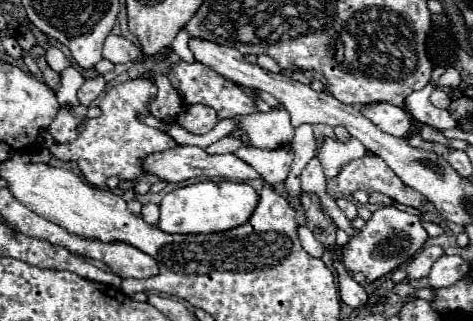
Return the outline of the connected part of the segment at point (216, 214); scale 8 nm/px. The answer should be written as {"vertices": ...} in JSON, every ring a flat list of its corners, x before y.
{"vertices":[[202,181,164,195,160,203,160,223,164,233,222,233,240,227,250,219,258,205,258,193,248,183,236,181]]}

